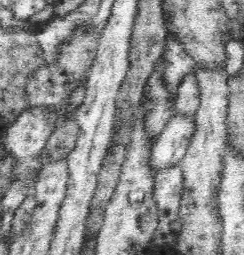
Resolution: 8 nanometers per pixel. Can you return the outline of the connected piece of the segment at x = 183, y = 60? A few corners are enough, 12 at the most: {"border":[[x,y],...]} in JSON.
{"border":[[170,33],[163,59],[173,106],[181,79],[195,60]]}

